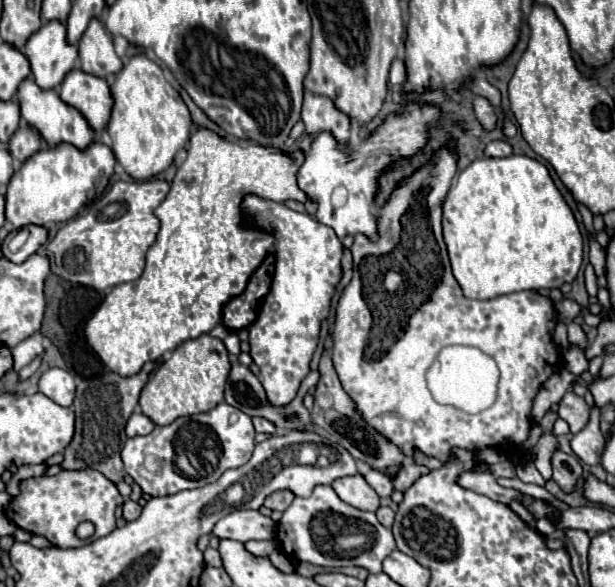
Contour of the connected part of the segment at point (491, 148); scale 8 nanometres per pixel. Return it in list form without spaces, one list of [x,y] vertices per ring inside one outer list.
[[[491,141],[485,147],[485,157],[509,157],[511,153],[513,153],[513,149],[505,141]]]

